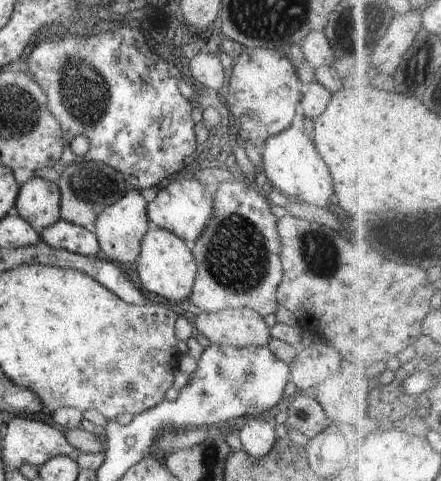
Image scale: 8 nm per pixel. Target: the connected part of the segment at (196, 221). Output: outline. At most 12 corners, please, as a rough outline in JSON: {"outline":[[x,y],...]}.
{"outline":[[173,180],[147,203],[152,227],[190,244],[213,213],[214,189]]}

